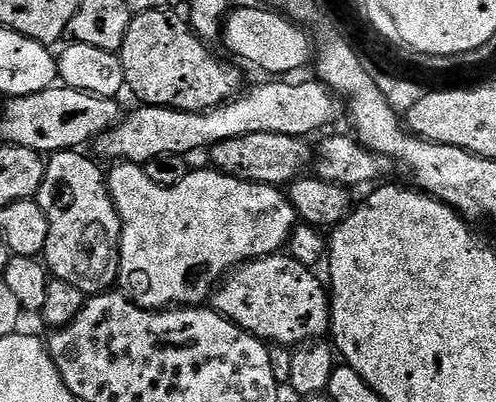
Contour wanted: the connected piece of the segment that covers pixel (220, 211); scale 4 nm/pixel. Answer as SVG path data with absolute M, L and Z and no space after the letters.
M116 163L107 170L106 180L108 193L120 212L118 285L124 296L143 309L203 306L218 282L233 269L246 261L281 252L298 224L296 208L283 188L228 177L211 167L193 168L178 184L167 186L154 183L147 168Z

